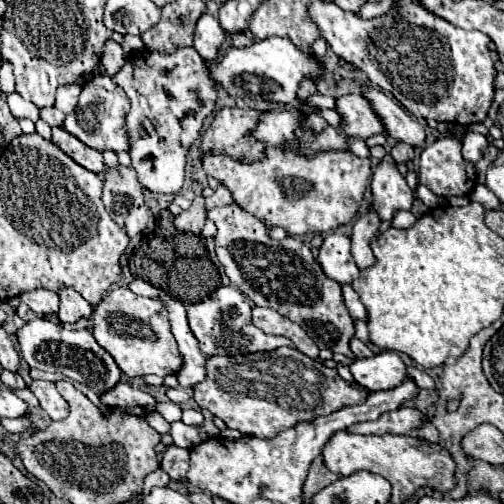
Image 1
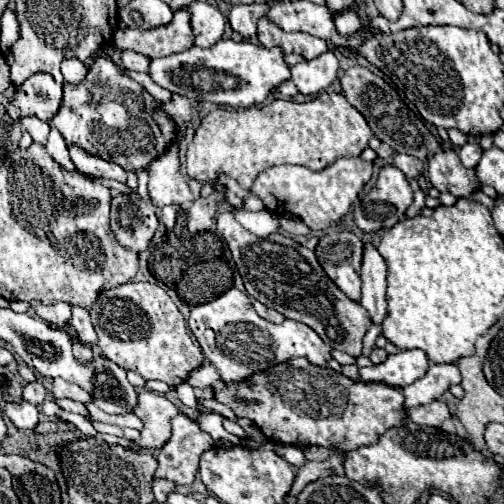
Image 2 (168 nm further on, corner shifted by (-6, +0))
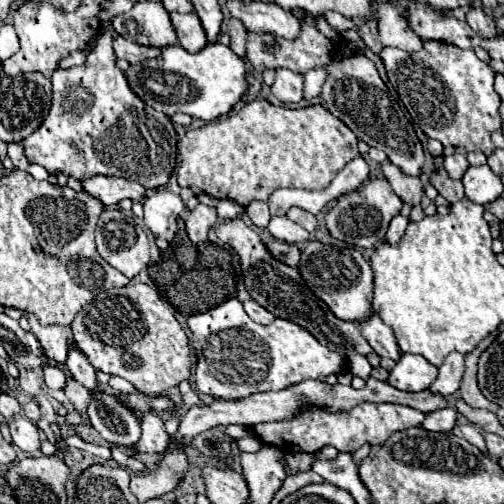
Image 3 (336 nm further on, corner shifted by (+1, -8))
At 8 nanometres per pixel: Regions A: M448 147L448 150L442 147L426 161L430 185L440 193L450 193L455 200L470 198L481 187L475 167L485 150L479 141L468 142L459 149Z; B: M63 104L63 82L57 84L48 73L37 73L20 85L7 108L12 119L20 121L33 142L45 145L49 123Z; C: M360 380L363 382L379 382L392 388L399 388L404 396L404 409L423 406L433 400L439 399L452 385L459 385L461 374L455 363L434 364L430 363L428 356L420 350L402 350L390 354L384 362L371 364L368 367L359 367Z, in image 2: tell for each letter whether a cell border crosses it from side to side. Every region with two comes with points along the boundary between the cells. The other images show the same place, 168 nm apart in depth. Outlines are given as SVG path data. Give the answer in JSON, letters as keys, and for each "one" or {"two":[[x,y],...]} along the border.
{"A":{"two":[[458,149],[459,160],[466,167],[474,169]]},"B":{"two":[[18,120],[24,115],[34,115],[48,123]]},"C":{"two":[[430,363],[418,379],[401,389]]}}

